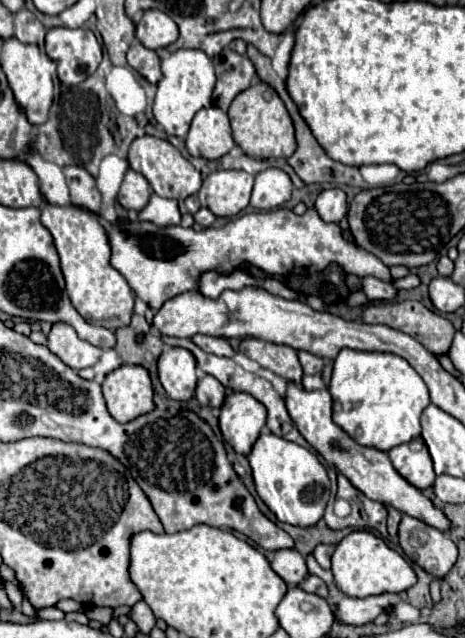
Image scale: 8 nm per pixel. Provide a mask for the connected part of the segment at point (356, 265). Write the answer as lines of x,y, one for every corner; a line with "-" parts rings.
292,209
248,213
238,215
224,227
208,227
202,231
184,229
180,225
156,227
154,223
130,217
126,221
120,219
108,231
108,237
112,245
112,267
116,267
126,277
132,291
154,309
160,309
164,301
180,293
192,291
202,271
218,269
228,273
238,265
254,265
270,275
290,275
322,271
330,263
338,263
346,273
358,277
372,275
394,283
398,289
420,285
416,275
394,281
388,267
378,257
344,241
338,223
324,223
314,209
308,209
304,215
296,215

